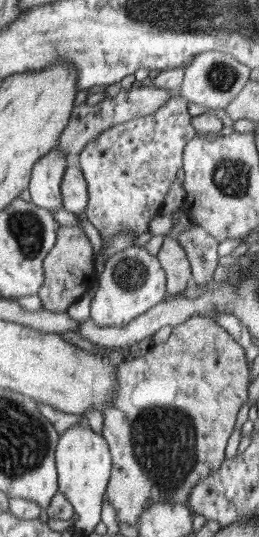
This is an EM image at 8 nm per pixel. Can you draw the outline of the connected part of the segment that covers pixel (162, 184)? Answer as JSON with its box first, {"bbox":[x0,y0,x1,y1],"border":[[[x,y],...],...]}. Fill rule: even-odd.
{"bbox":[74,89,201,241],"border":[[[177,89],[171,92],[171,99],[163,103],[155,113],[131,119],[111,126],[101,132],[93,141],[89,141],[83,151],[74,158],[88,183],[88,207],[83,216],[99,230],[103,241],[117,233],[133,233],[140,236],[149,232],[149,222],[157,215],[164,214],[163,202],[171,189],[171,184],[183,180],[184,153],[189,141],[201,137],[201,130],[192,124],[194,109],[182,97]]]}

